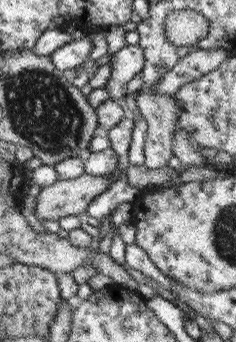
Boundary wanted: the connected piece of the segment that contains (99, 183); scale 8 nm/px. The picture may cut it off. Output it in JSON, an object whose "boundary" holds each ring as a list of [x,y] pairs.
{"boundary":[[[82,173],[72,180],[57,180],[41,188],[34,200],[32,212],[38,220],[59,220],[63,216],[84,217],[92,198],[110,186],[109,175]]]}

